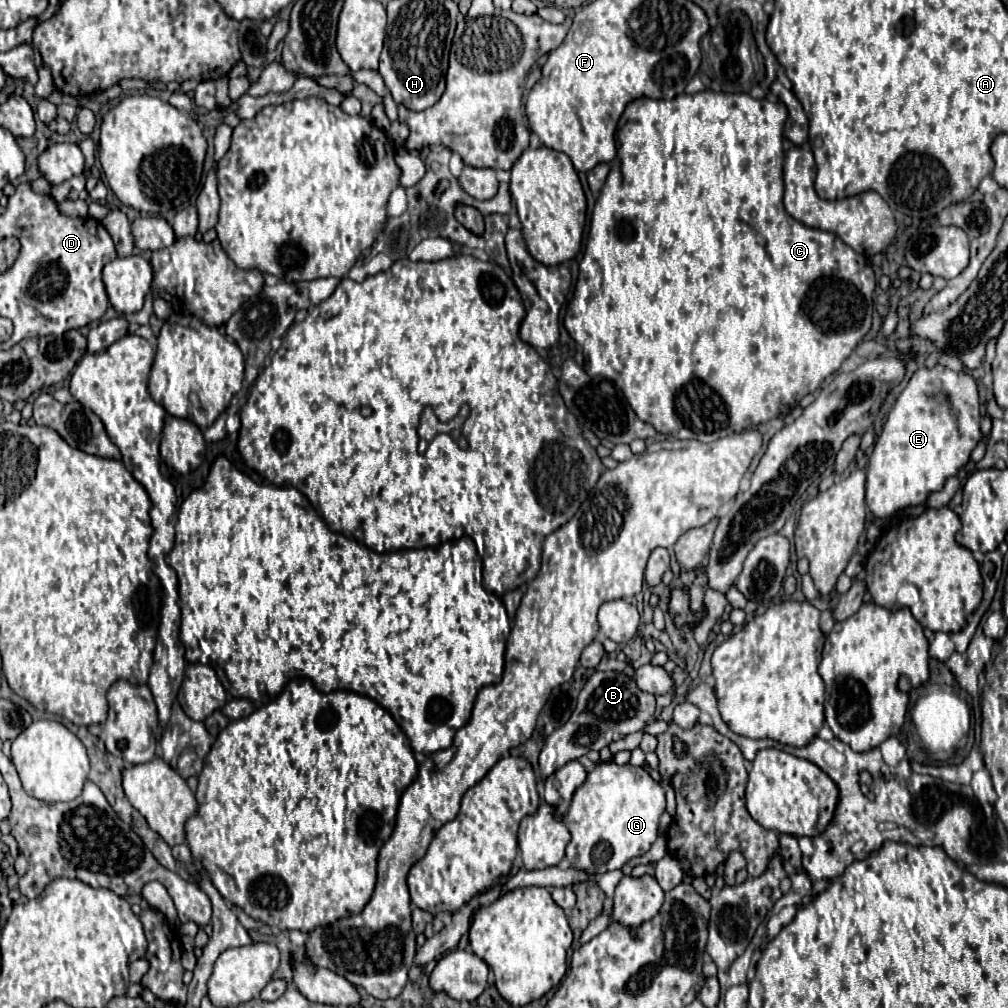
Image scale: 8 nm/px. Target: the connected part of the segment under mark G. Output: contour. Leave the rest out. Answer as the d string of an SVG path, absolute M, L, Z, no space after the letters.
M614 761L598 763L572 795L572 803L564 815L564 823L572 835L566 847L566 859L574 869L592 875L620 869L632 857L644 855L652 847L664 809L664 787L644 767L630 763L616 765Z

